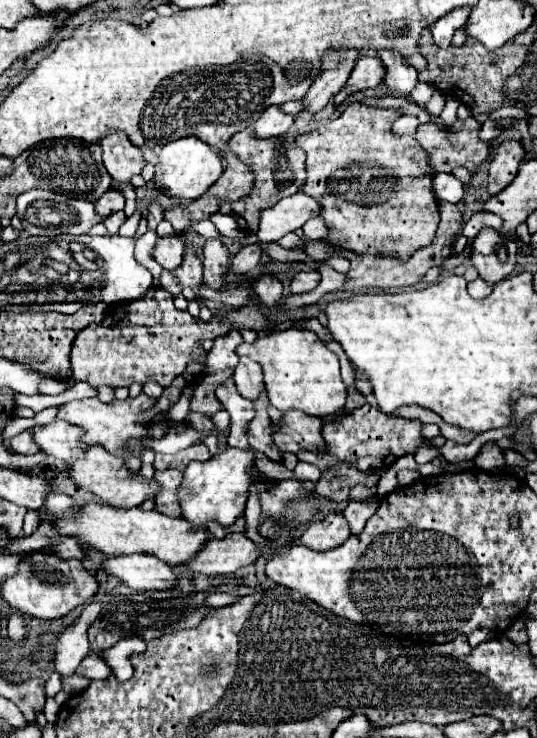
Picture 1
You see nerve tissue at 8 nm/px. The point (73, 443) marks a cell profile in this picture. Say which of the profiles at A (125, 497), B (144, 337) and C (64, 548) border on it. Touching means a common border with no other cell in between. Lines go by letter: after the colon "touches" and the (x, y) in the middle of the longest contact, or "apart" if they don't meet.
A: touches (81, 455)
B: apart
C: apart

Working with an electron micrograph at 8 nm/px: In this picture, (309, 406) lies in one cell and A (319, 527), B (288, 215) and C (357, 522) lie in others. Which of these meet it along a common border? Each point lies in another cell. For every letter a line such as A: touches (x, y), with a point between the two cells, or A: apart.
A: apart
B: apart
C: apart

